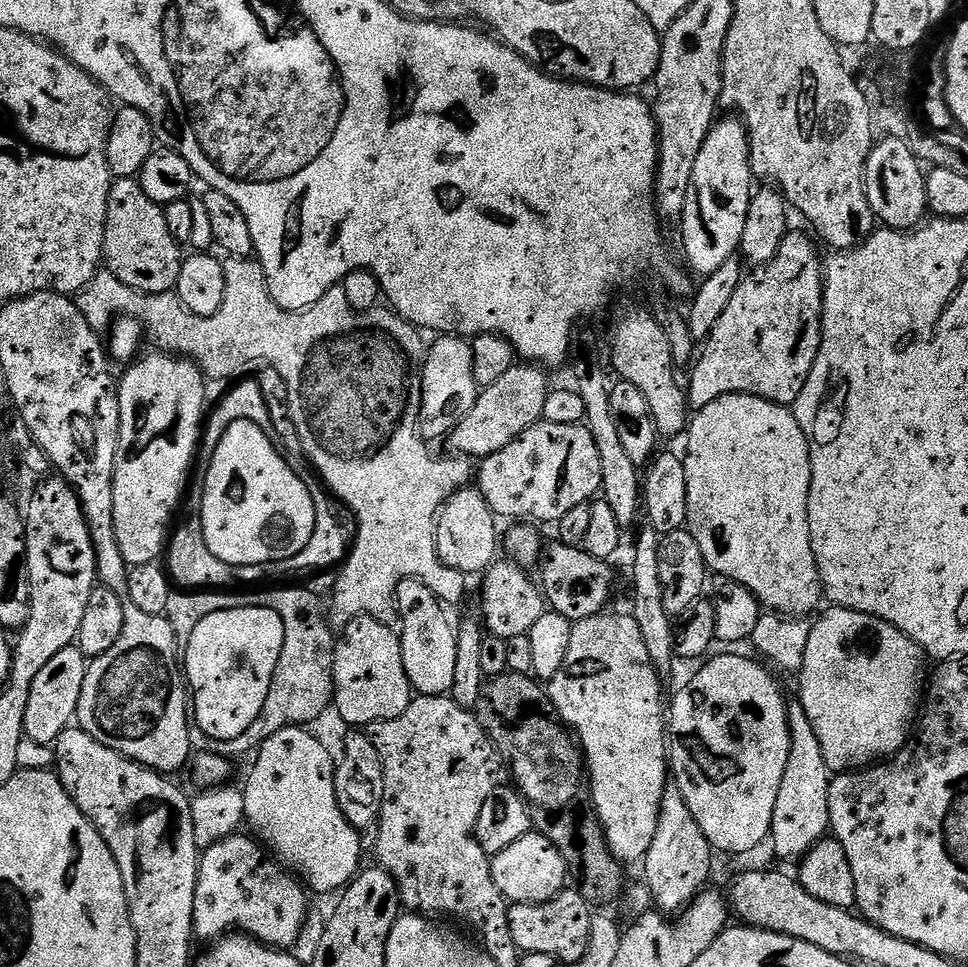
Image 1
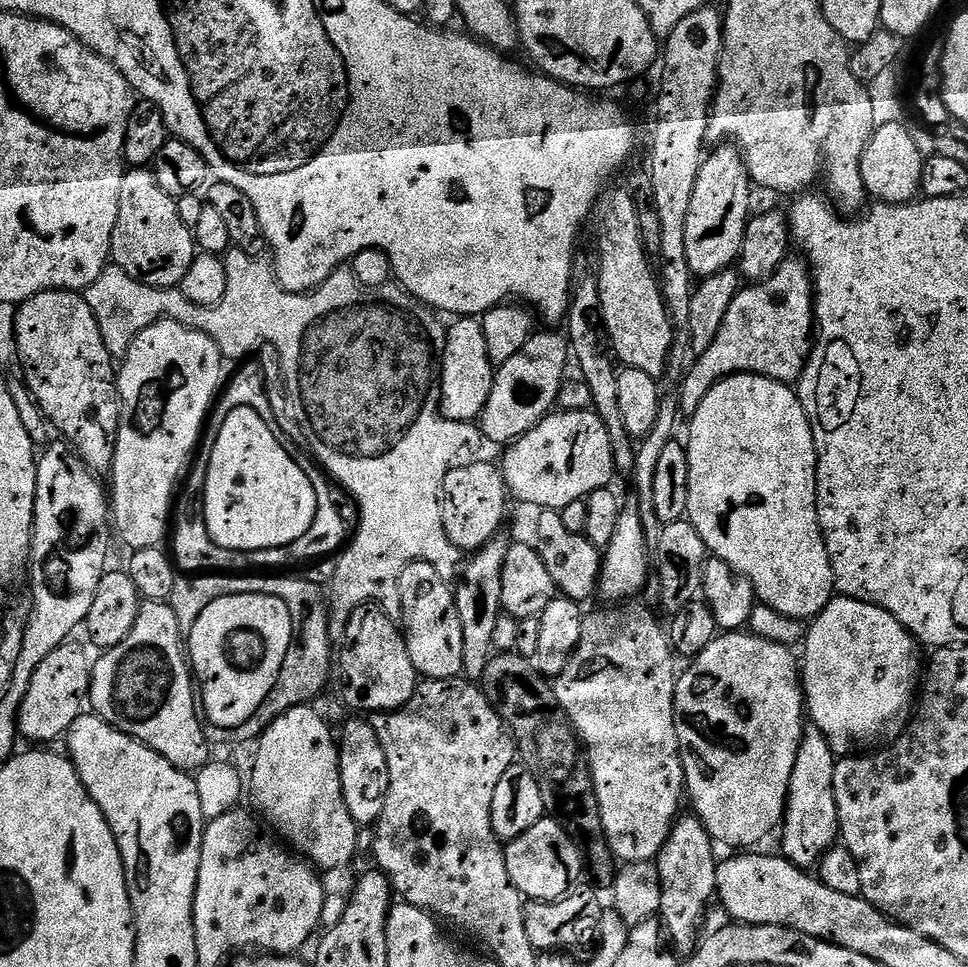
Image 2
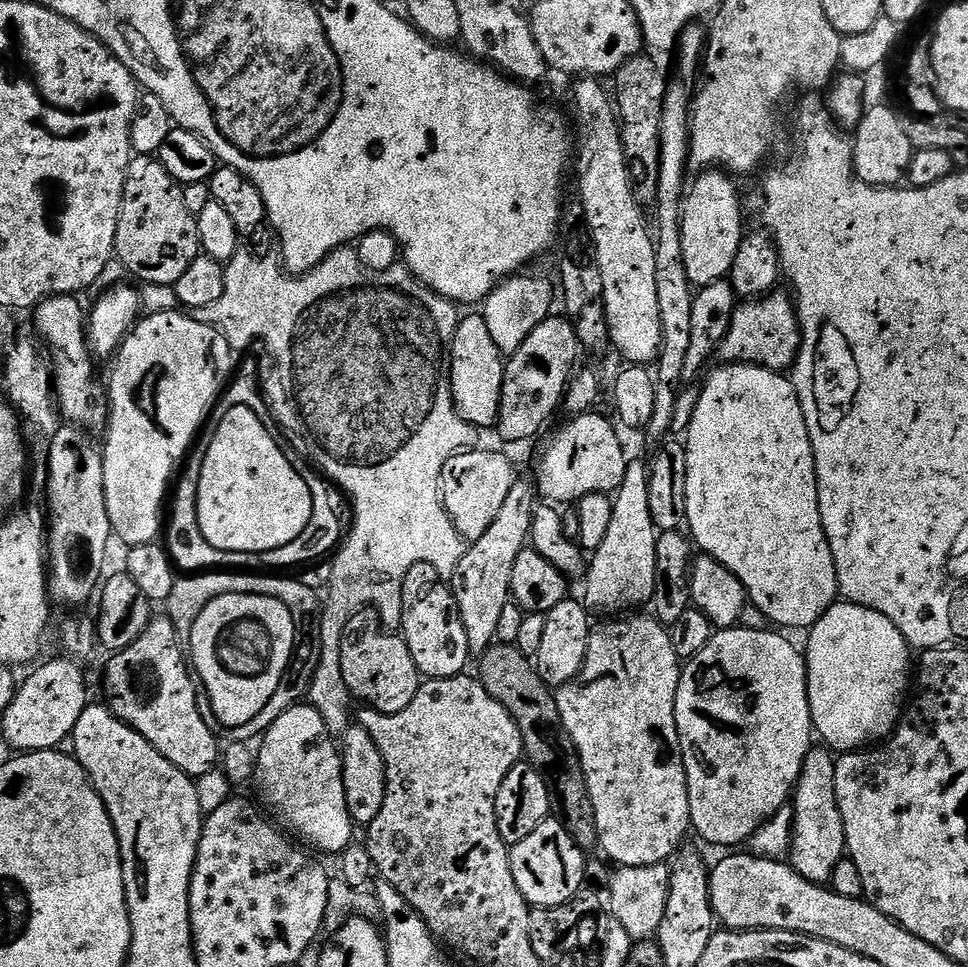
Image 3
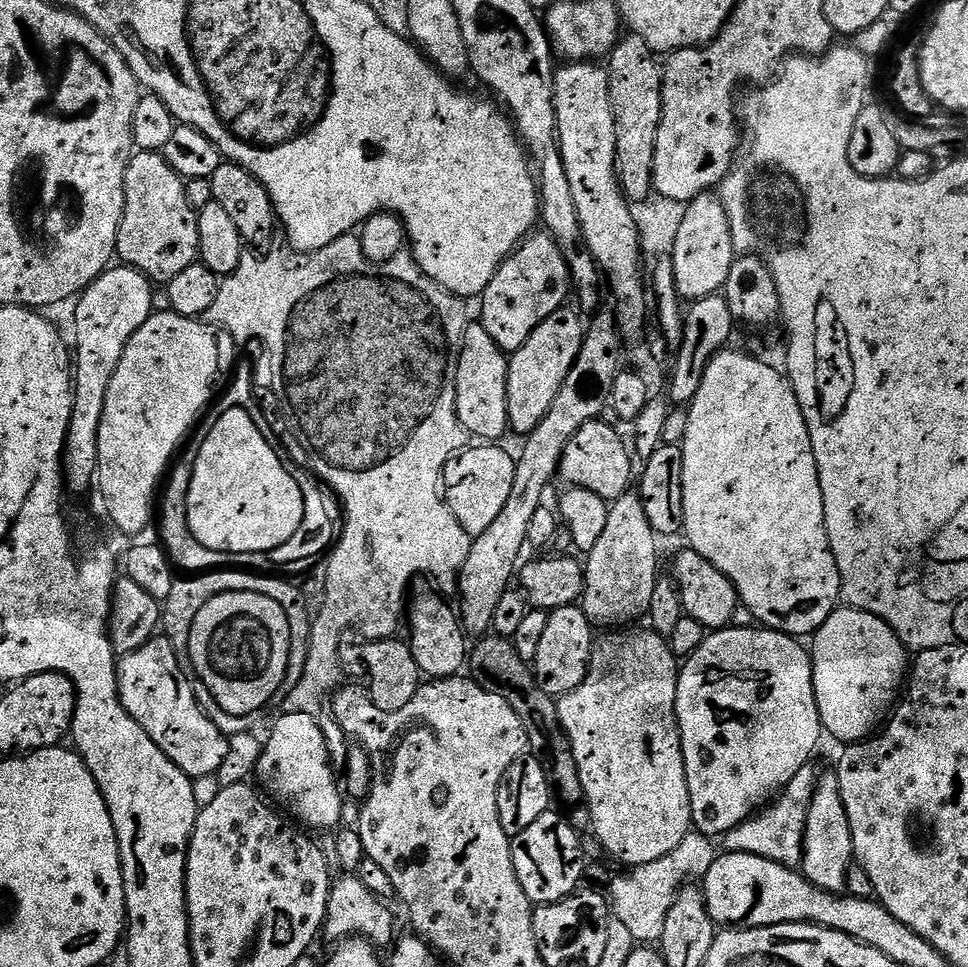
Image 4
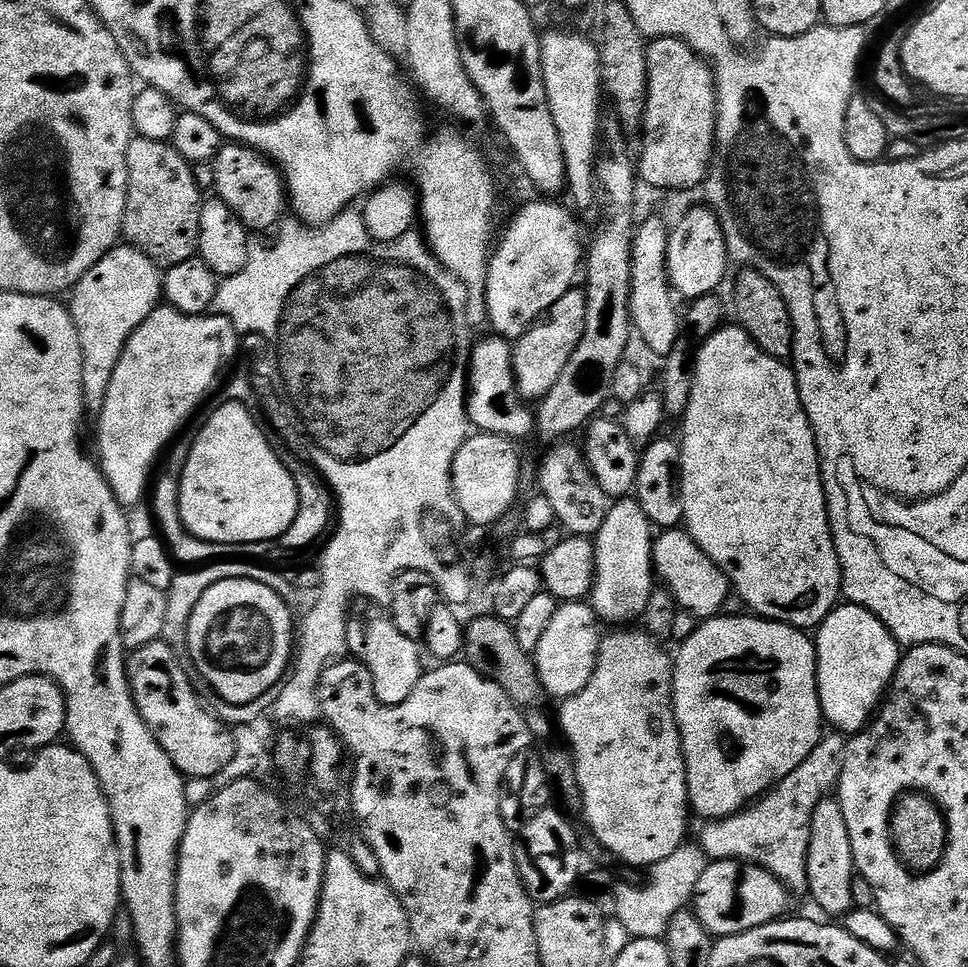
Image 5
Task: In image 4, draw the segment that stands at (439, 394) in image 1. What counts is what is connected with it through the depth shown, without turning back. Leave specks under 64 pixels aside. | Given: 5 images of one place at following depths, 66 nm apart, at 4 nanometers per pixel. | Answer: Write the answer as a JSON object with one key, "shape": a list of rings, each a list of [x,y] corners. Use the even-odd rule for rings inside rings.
{"shape":[[[469,323],[460,348],[460,361],[456,375],[456,413],[465,433],[472,432],[481,441],[500,438],[508,426],[508,361],[509,357],[497,346],[494,338],[486,334],[484,325]]]}

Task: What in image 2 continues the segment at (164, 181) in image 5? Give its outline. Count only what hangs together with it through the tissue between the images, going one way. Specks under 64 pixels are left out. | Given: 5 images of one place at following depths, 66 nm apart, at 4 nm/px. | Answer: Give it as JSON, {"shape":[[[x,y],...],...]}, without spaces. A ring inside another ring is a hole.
{"shape":[[[147,167],[125,171],[118,202],[118,216],[112,234],[111,263],[146,286],[175,288],[183,285],[198,249],[193,229],[180,217],[177,197],[158,186],[156,175]]]}

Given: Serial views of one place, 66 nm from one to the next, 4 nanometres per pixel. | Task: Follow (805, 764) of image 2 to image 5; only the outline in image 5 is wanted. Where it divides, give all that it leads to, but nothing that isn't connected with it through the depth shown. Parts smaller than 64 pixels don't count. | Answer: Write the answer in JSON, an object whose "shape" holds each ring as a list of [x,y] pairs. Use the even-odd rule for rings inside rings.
{"shape":[[[825,798],[814,810],[808,851],[808,892],[813,902],[828,915],[825,917],[839,917],[852,911],[854,878],[857,875],[858,865],[850,842],[850,830],[846,826],[846,814],[842,814],[839,799]]]}

